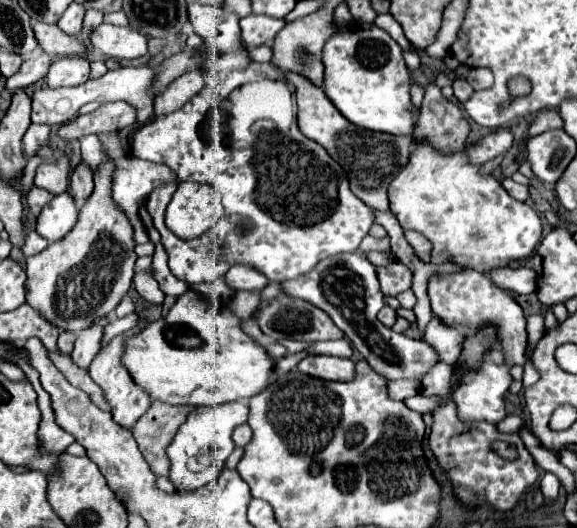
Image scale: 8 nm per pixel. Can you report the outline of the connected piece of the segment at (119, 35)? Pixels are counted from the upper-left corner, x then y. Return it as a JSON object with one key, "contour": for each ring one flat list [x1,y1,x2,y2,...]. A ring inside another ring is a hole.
{"contour":[[100,23,88,37,94,47,114,59,136,59,146,55,146,37,130,27]]}

